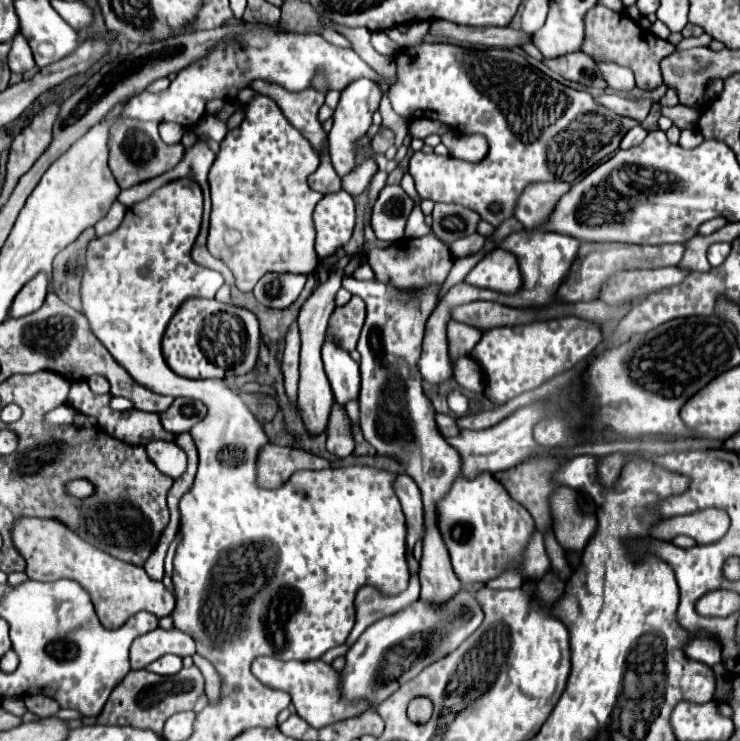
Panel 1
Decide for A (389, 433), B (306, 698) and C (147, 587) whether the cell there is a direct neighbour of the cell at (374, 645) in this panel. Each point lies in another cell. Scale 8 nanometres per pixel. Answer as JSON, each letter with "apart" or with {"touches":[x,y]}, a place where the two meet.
{"A":{"touches":[443,603]},"B":{"touches":[348,699]},"C":"apart"}

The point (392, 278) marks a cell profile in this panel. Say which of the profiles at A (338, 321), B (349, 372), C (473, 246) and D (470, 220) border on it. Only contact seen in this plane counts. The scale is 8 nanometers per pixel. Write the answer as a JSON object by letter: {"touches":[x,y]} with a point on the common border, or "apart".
{"A":"apart","B":"apart","C":{"touches":[450,252]},"D":{"touches":[439,239]}}

